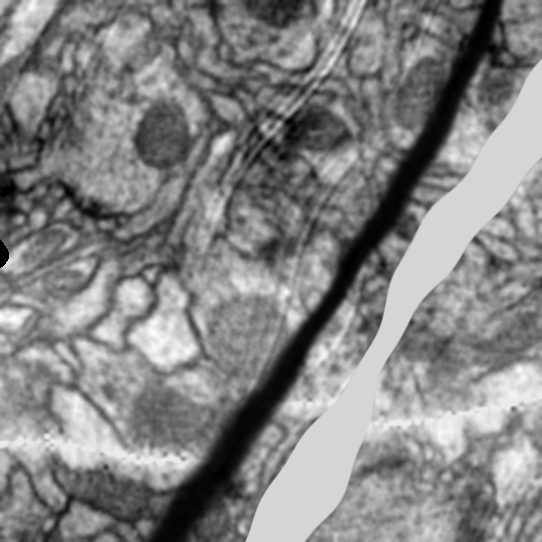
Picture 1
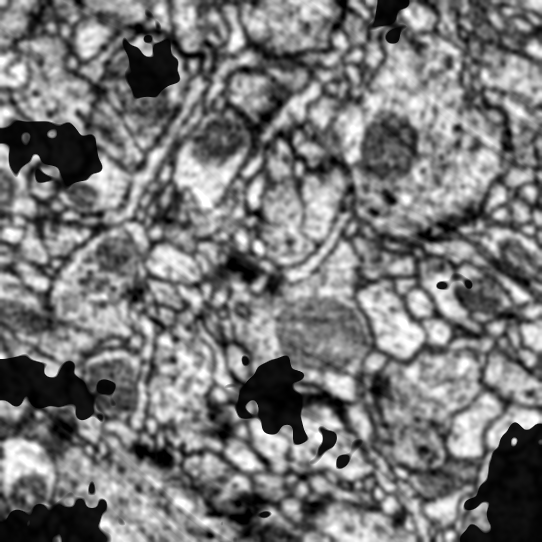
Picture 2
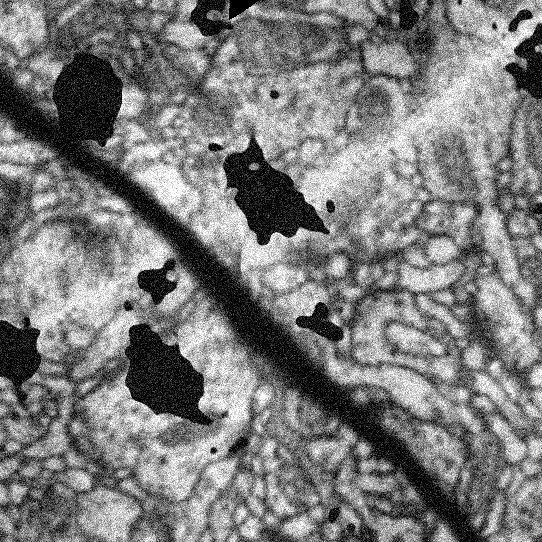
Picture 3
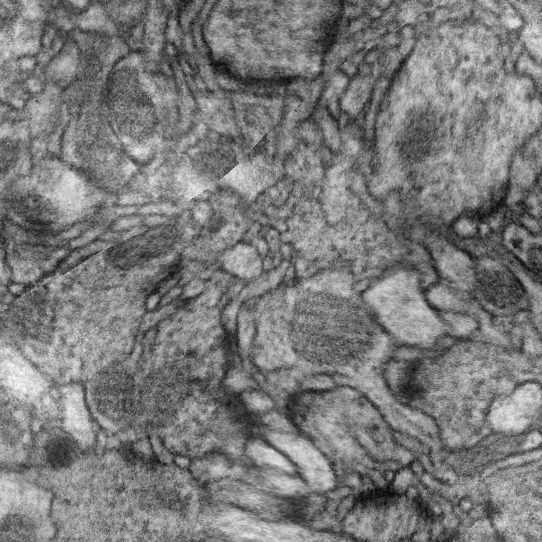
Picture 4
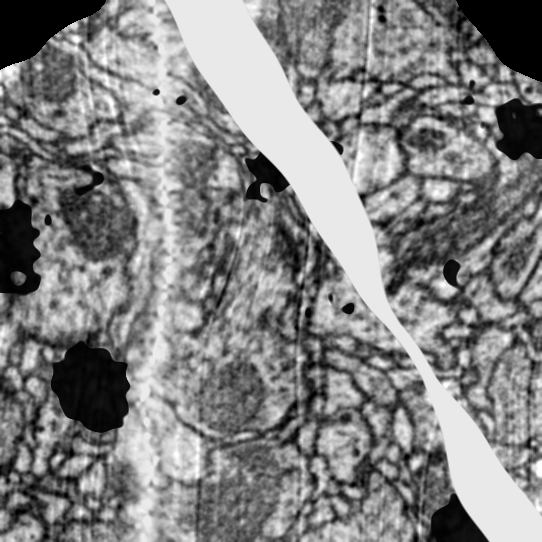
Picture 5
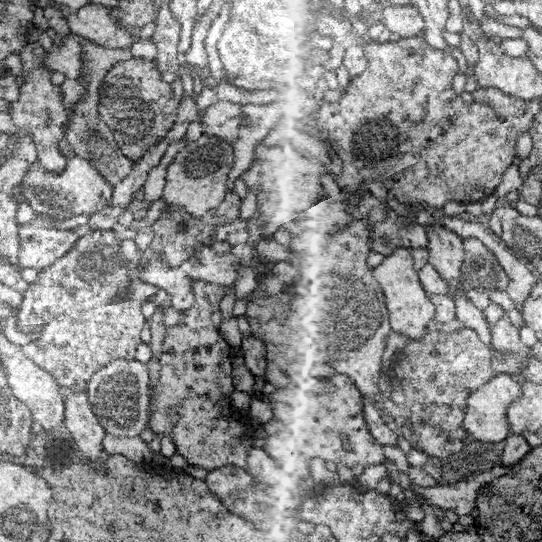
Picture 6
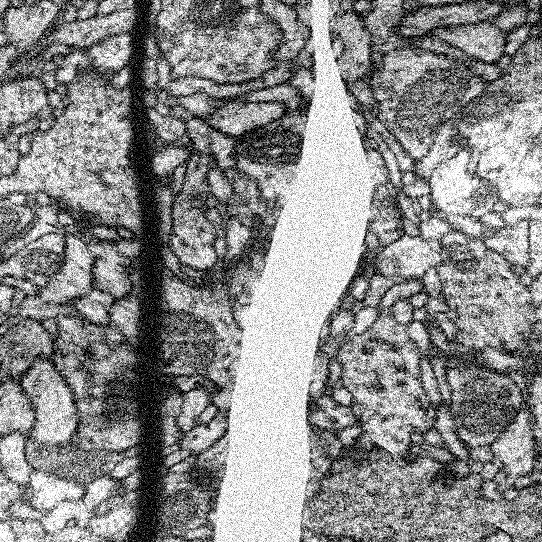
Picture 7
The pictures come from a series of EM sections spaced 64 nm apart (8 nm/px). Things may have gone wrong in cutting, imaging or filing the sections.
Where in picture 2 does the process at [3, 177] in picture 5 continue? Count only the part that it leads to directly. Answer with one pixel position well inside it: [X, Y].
[422, 18]

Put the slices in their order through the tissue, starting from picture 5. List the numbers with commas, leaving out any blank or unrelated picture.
5, 1, 7, 2, 6, 4, 3

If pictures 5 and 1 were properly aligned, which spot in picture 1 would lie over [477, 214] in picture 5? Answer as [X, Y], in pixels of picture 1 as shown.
[428, 339]

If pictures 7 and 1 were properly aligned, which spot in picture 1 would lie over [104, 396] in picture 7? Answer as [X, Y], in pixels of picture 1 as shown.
[150, 431]

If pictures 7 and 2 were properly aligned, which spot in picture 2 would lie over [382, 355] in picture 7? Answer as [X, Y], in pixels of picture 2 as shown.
[186, 356]

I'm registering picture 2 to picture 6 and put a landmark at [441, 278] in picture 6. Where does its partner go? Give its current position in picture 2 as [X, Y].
[430, 300]

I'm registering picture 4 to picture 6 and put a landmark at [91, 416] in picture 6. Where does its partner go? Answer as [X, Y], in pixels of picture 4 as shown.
[88, 413]

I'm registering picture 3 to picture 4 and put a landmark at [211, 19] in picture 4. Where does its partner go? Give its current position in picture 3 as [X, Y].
[28, 243]

